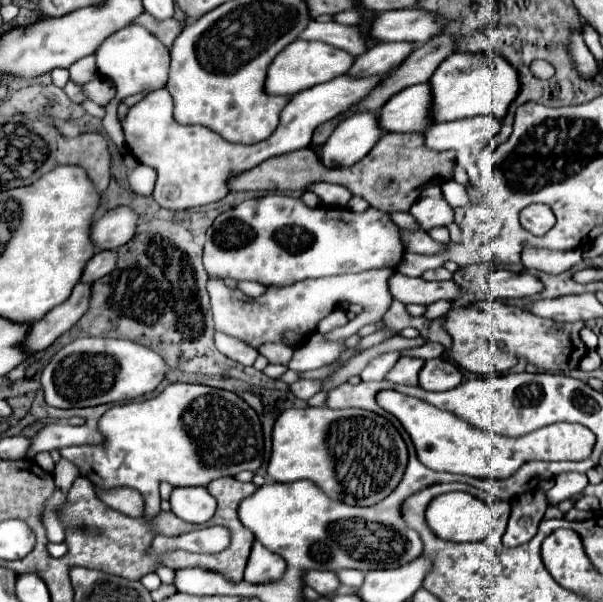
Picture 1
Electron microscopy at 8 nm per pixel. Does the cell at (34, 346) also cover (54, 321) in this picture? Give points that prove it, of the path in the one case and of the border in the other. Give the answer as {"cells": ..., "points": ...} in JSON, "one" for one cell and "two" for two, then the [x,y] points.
{"cells":"one","points":[[40,332]]}

